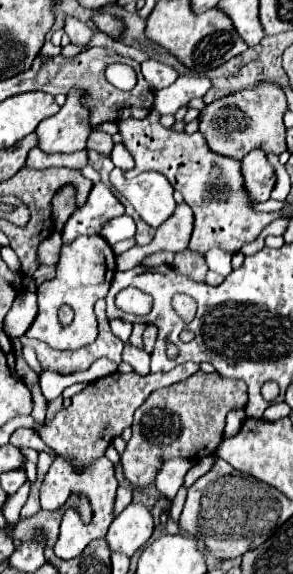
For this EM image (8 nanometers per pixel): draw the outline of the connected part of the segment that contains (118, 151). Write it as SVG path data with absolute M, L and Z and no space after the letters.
M115 144L113 152L111 152L111 160L117 168L123 168L123 170L133 170L135 168L135 160L133 160L131 152L125 150L123 144Z

